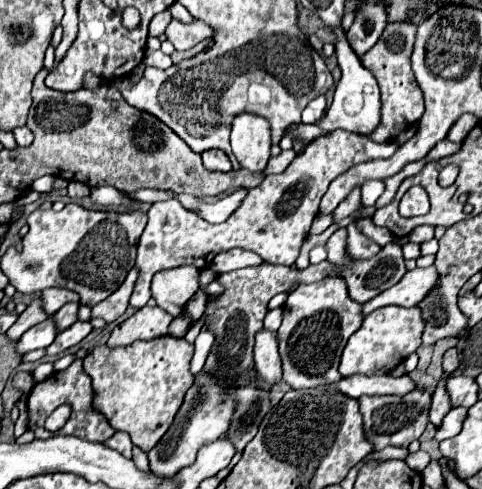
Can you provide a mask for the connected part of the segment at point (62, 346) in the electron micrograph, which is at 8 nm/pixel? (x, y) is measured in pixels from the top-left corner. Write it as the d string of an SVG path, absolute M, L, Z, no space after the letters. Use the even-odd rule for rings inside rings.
M76 321L72 327L68 327L68 329L64 329L56 335L56 341L46 347L46 355L60 355L62 351L66 351L66 349L74 347L76 343L80 343L90 331L92 331L90 323Z

